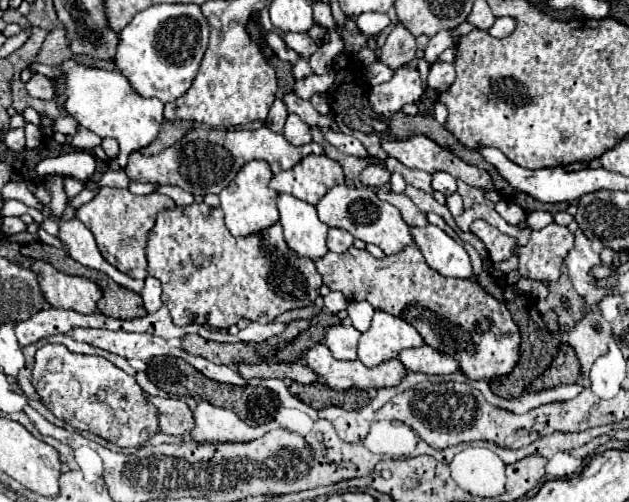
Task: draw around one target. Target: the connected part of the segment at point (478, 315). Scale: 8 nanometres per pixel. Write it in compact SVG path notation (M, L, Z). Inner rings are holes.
M351 246L343 254L327 252L323 258L315 262L315 268L323 276L323 282L331 290L343 292L343 296L349 302L367 300L375 310L383 310L407 320L423 336L425 344L453 356L459 362L461 372L469 380L491 380L491 378L507 376L519 360L519 342L521 342L519 328L511 318L507 306L497 302L493 296L489 296L477 282L471 282L467 278L447 278L437 274L427 266L419 248L415 246L407 246L401 252L385 258L375 258L367 250L359 250Z

